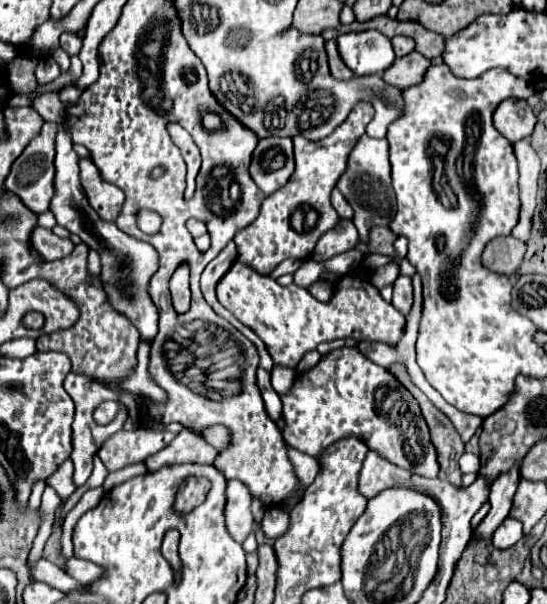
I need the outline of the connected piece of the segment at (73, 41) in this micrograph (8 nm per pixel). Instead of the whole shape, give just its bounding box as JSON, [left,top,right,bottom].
[61,33,81,55]

